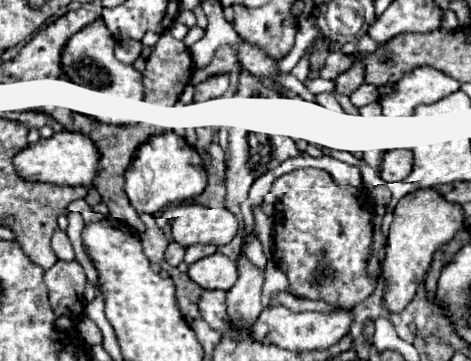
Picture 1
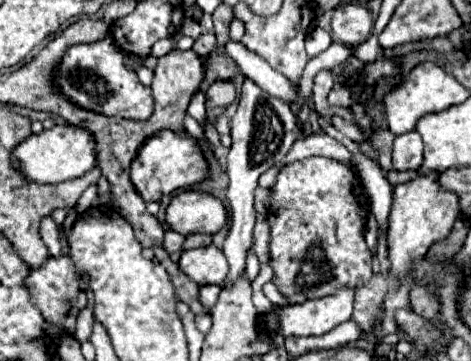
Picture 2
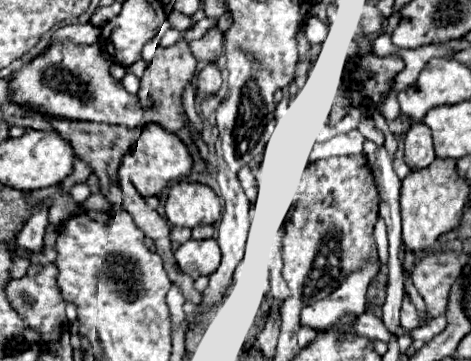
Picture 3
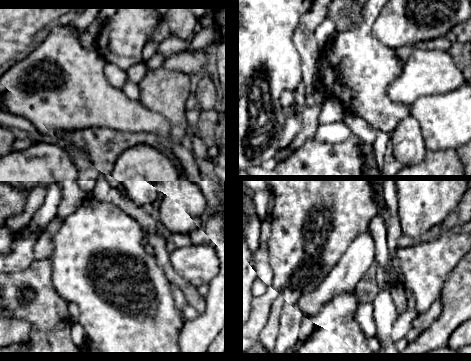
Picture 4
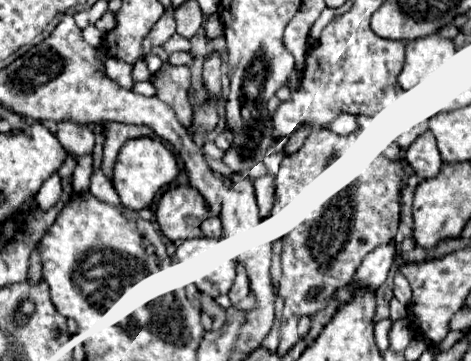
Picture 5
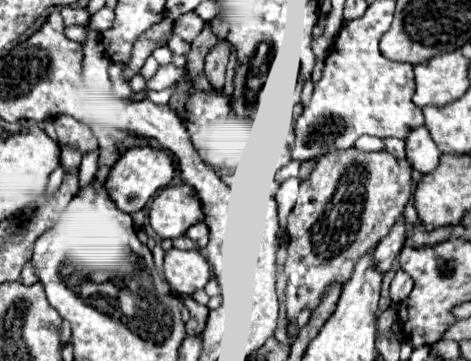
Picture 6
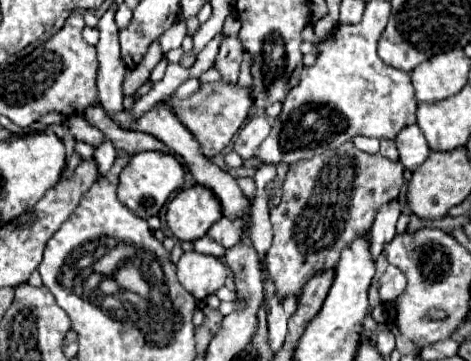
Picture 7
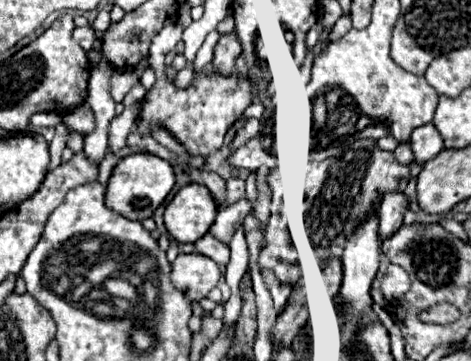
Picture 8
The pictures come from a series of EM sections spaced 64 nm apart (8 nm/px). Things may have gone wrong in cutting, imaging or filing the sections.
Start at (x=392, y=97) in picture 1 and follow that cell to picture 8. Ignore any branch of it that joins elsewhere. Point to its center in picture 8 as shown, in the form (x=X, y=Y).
(x=450, y=73)

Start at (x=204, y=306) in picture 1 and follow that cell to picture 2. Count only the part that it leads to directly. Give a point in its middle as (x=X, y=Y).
(x=209, y=293)

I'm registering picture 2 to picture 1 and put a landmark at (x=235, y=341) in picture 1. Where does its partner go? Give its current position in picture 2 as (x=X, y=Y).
(x=227, y=333)

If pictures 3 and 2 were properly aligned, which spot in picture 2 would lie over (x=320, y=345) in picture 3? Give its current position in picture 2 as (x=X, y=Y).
(x=309, y=349)

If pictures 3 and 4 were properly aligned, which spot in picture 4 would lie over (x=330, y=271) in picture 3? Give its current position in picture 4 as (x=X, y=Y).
(x=319, y=261)

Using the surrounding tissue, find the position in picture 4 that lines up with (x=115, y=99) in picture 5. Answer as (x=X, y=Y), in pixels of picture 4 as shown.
(x=111, y=109)

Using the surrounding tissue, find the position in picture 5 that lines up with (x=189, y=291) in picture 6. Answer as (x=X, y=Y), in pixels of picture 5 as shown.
(x=213, y=297)

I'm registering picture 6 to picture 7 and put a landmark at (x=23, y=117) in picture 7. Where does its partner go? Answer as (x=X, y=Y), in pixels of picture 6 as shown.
(x=8, y=115)

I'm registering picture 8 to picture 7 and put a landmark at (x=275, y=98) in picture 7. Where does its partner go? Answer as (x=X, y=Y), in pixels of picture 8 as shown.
(x=262, y=100)

